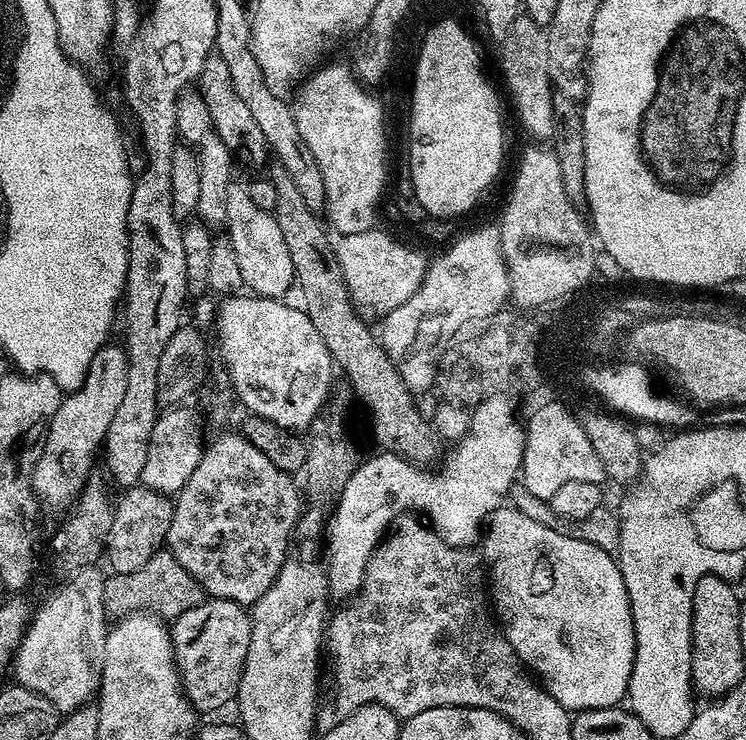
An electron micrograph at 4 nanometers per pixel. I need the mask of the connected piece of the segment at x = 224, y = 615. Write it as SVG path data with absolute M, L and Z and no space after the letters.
M205 599L203 604L186 610L171 621L172 649L176 655L176 668L180 671L180 682L184 686L184 696L197 713L216 712L219 708L231 705L236 699L236 691L242 678L246 662L246 650L250 650L252 617L245 605L232 600Z

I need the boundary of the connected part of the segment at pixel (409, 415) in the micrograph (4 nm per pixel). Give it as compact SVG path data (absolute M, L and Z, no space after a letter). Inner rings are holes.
M273 159L267 165L266 178L274 186L274 190L278 190L278 206L275 210L275 217L282 237L286 240L286 247L293 263L293 274L295 276L295 287L299 290L302 301L302 307L310 318L310 322L314 322L314 330L318 330L318 334L322 334L322 342L326 342L326 350L332 355L335 367L342 368L348 380L352 383L352 388L356 391L360 398L360 404L368 411L368 424L372 427L372 434L375 440L380 443L379 446L383 451L397 451L399 455L413 463L427 464L426 462L435 458L438 452L437 444L430 438L432 434L431 425L420 417L420 412L416 409L414 401L414 393L408 389L404 380L398 374L398 370L394 366L394 362L390 362L390 358L384 353L380 347L379 339L359 320L357 309L352 302L352 296L348 293L348 283L342 274L342 266L336 257L336 249L333 241L328 241L330 232L322 223L321 217L306 202L306 198L302 198L302 194L298 191L298 186L294 186L294 178L290 178L290 170L286 170L286 166L282 166L282 162ZM398 436L406 436L406 444L398 447Z

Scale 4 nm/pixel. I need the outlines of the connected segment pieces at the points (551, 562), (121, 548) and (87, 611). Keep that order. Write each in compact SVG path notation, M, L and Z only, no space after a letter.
M501 506L492 513L482 536L482 560L486 565L486 576L490 581L490 596L494 601L494 612L504 630L504 637L514 646L516 656L523 662L525 668L532 673L545 690L556 701L567 708L569 713L585 712L591 708L615 708L627 697L628 683L632 673L632 663L636 653L636 635L630 610L630 598L626 594L626 582L620 573L617 557L611 552L594 546L594 542L586 542L582 536L570 536L566 532L550 530L550 526L542 526L534 518L528 518L518 509L511 506Z
M143 486L129 488L121 496L124 497L115 501L112 510L106 560L112 563L113 573L130 574L130 570L146 566L152 555L165 547L174 504L167 495Z
M93 566L90 568L80 568L67 577L68 580L48 601L45 602L41 608L35 609L34 615L28 625L28 630L24 634L24 641L20 643L20 648L16 651L16 659L14 661L14 676L16 672L15 683L22 688L29 688L38 694L42 694L42 698L46 698L56 707L57 713L67 714L73 712L76 708L85 707L89 703L88 700L97 695L100 691L100 675L102 674L102 666L104 665L104 655L106 654L106 638L108 637L108 630L110 627L109 613L104 610L104 581L106 579L105 573L99 572L99 567Z

